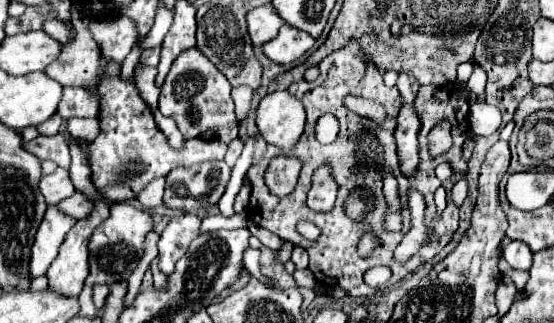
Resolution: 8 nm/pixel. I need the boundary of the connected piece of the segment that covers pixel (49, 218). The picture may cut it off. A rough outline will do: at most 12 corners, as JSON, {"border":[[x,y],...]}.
{"border":[[47,206],[31,254],[31,276],[45,274],[75,218]]}

